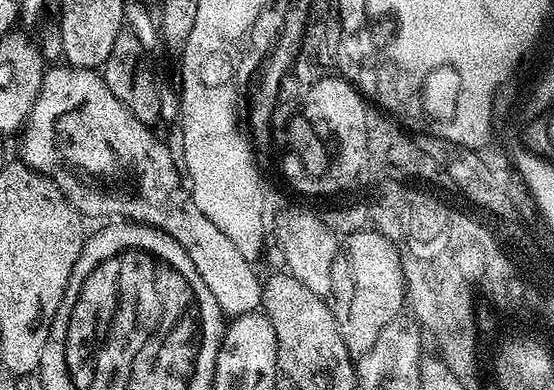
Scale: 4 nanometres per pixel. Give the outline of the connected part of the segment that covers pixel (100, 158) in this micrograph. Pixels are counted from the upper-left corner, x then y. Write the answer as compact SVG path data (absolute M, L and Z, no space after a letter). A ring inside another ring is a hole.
M67 65L49 66L32 105L30 125L23 128L24 140L20 143L19 158L31 171L50 180L81 216L112 215L108 217L139 221L158 228L178 241L186 249L206 287L214 294L221 311L227 316L251 314L261 306L263 288L260 277L252 271L253 264L242 257L234 243L198 209L167 145L153 128L138 121L138 117L134 117L134 113L130 113L130 109L126 109L126 105L122 105L114 93L110 93L99 70Z

